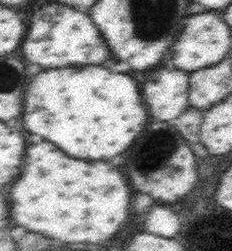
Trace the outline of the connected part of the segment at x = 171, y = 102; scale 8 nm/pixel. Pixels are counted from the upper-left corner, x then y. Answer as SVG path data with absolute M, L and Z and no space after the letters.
M177 68L173 71L169 69L157 69L153 71L147 81L143 83L143 99L147 99L147 107L149 107L150 114L153 113L155 119L159 121L171 121L175 120L175 117L183 115L187 109L190 109L189 105L189 72L185 73L183 70Z

